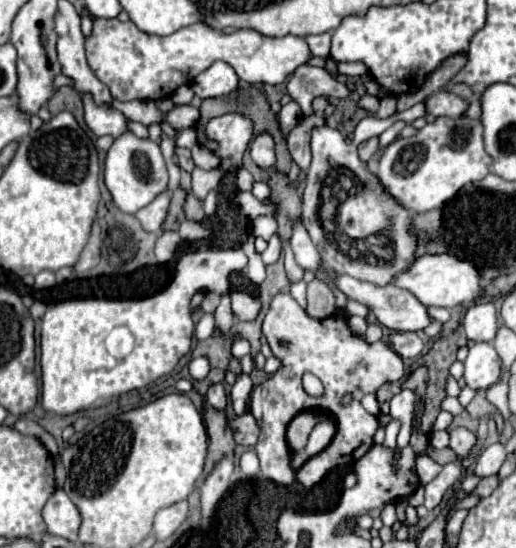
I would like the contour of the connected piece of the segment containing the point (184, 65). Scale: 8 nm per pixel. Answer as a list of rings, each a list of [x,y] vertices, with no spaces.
[[[98,18],[92,34],[86,38],[86,58],[90,70],[110,88],[112,96],[120,102],[130,102],[168,98],[178,86],[190,84],[216,60],[228,62],[236,70],[238,78],[248,84],[282,84],[286,76],[294,74],[298,66],[312,58],[312,52],[304,38],[292,34],[284,38],[262,36],[254,30],[222,34],[202,22],[196,22],[170,36],[150,36],[138,30],[130,20],[120,22],[116,18]]]

